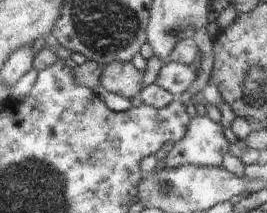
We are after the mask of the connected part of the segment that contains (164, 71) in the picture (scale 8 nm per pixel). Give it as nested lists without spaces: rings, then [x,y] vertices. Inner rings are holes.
[[[179,62],[165,63],[160,69],[155,84],[170,91],[174,97],[183,97],[190,91],[198,74],[198,63],[186,66]]]

